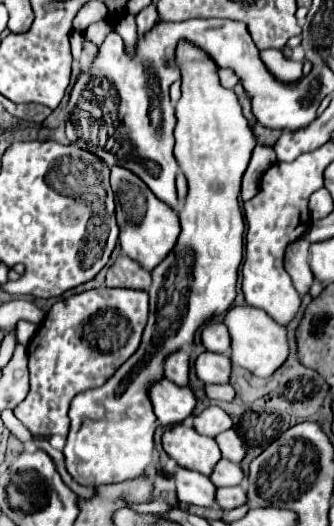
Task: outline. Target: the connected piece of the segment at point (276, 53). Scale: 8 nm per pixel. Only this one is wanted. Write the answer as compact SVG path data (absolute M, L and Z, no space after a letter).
M263 50L261 58L265 66L275 74L275 78L281 78L281 82L293 82L301 78L303 62L295 62L293 58L285 58L281 50Z

